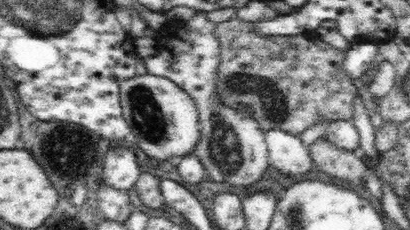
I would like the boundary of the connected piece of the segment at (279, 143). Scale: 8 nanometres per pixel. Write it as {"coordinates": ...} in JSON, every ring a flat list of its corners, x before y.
{"coordinates":[[269,130,265,133,265,141,268,146,268,163,270,168,277,168,285,176,295,176,295,174,307,174,315,166,308,147,305,147,301,138,297,135,291,135,281,130]]}

